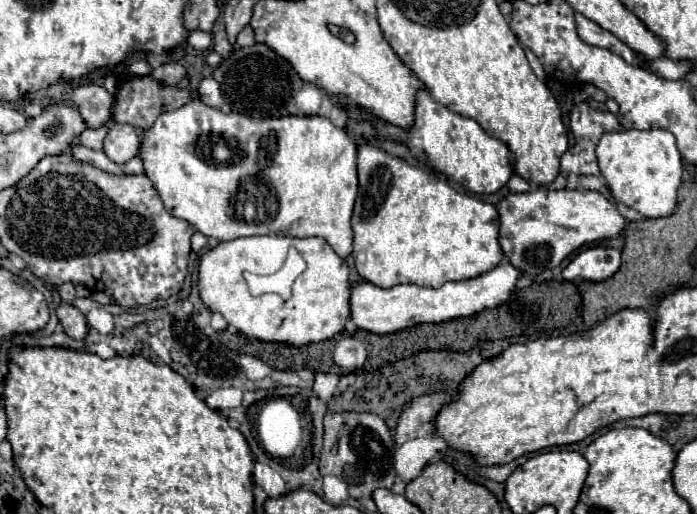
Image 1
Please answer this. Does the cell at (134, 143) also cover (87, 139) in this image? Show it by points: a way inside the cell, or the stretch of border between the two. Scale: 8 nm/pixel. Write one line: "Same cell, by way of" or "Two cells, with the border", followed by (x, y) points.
Two cells, with the border (103, 150), (104, 137), (108, 134), (108, 131), (110, 131), (110, 129), (115, 125), (115, 123)

